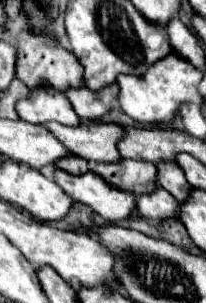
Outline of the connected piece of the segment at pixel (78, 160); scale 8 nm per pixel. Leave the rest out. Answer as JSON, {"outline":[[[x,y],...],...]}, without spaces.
{"outline":[[[64,157],[62,161],[54,163],[58,169],[70,173],[70,175],[82,175],[88,173],[88,161],[82,157]]]}

